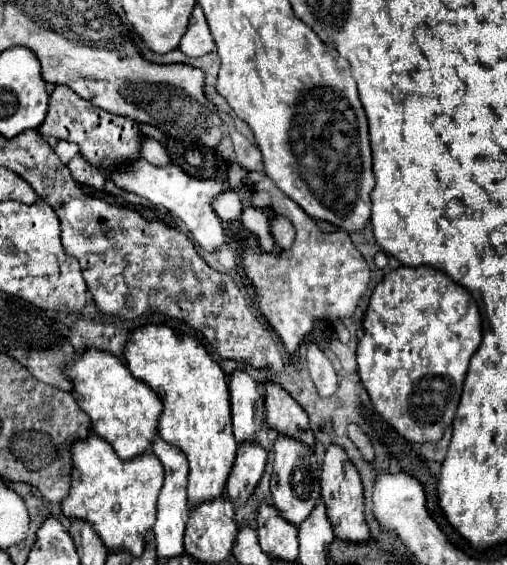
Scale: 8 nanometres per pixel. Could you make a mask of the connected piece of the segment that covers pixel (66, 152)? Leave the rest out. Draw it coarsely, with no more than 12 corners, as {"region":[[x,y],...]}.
{"region":[[59,140],[55,154],[63,164],[79,152],[75,144]]}

